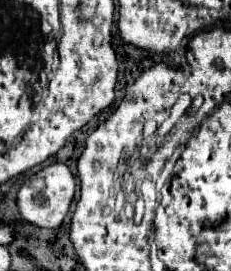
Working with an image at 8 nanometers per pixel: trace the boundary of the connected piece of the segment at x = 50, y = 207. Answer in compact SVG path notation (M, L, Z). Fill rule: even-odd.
M51 163L43 167L33 177L29 177L27 183L23 183L23 187L17 193L19 219L41 229L59 229L73 201L75 185L77 185L77 179L65 163Z

